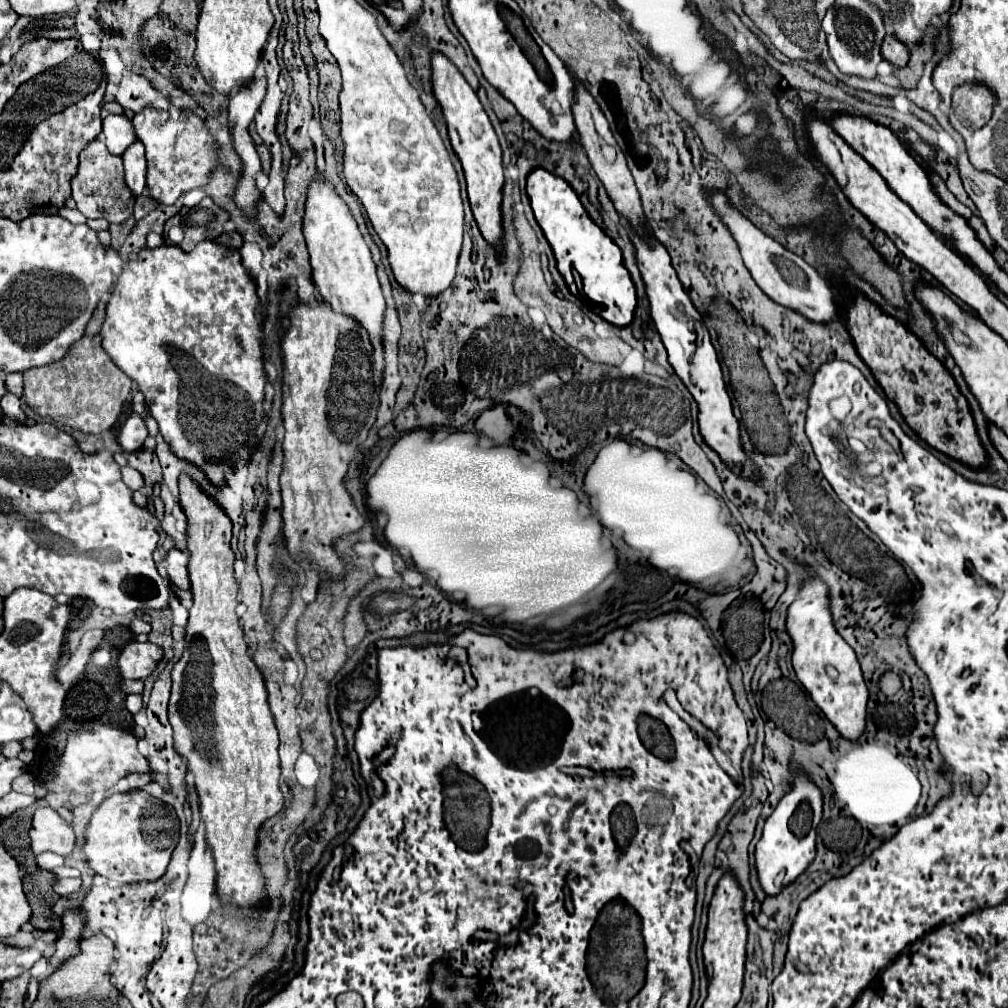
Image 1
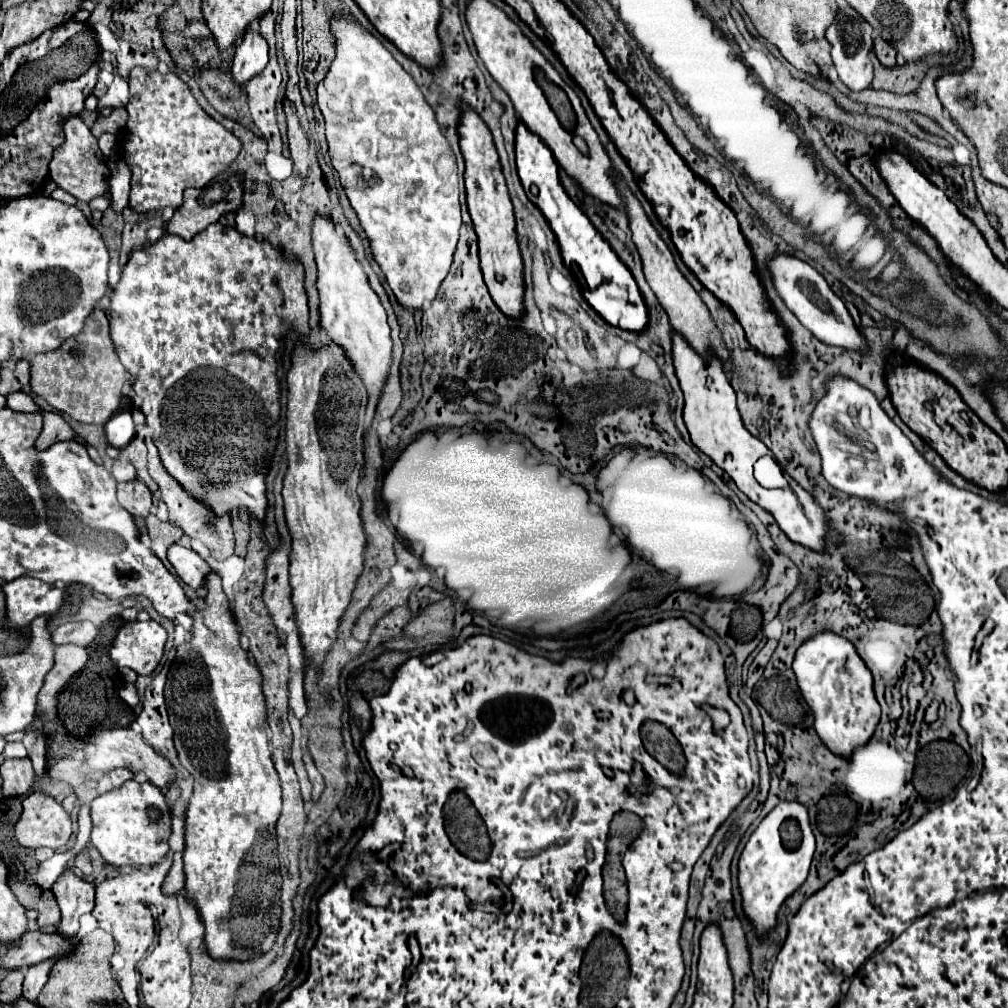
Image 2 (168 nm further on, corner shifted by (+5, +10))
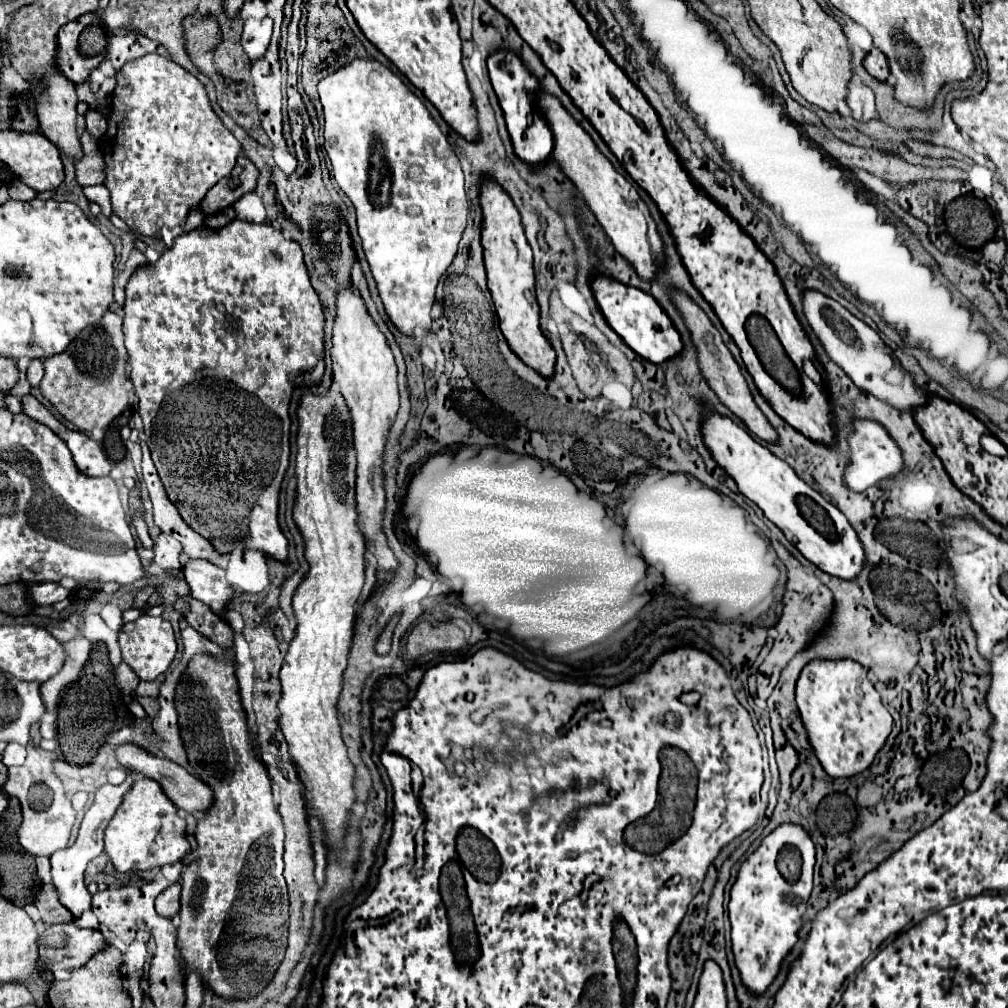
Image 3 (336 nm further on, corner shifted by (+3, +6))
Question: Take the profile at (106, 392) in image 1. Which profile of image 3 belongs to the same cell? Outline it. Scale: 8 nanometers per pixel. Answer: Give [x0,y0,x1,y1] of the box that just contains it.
[41,312,129,432]

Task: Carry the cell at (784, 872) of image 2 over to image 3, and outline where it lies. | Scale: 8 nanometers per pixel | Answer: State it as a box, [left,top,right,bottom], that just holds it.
[729,824,815,994]

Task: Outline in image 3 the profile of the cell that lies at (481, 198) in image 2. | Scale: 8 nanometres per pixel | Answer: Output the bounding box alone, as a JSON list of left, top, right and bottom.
[479,180,555,376]

